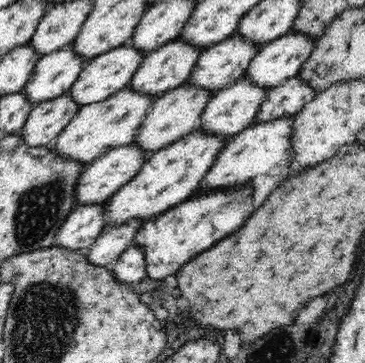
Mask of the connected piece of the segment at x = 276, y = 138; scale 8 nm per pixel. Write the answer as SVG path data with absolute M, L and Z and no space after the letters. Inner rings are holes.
M286 115L268 121L254 121L246 129L232 134L227 147L222 149L212 169L206 173L198 191L240 186L254 179L256 175L288 177L291 173L290 167L294 166L292 159L295 157L292 150L292 129L294 129L294 115Z

